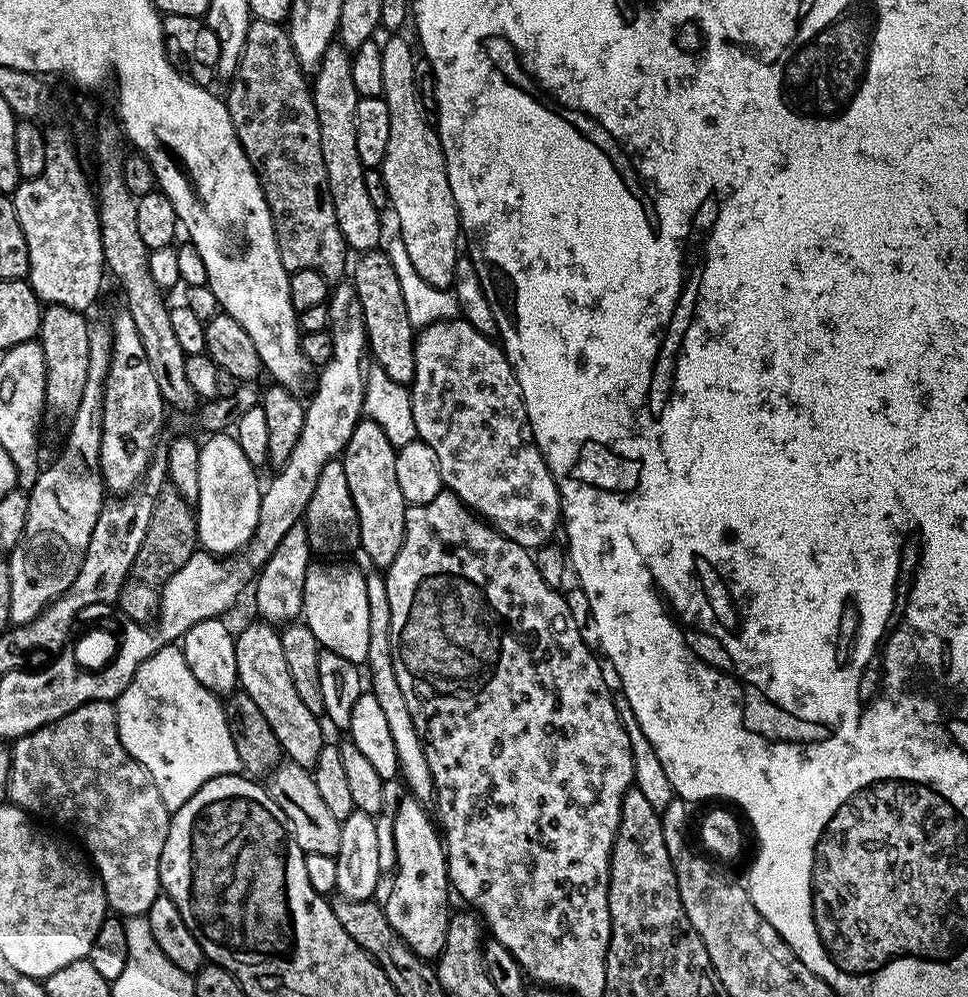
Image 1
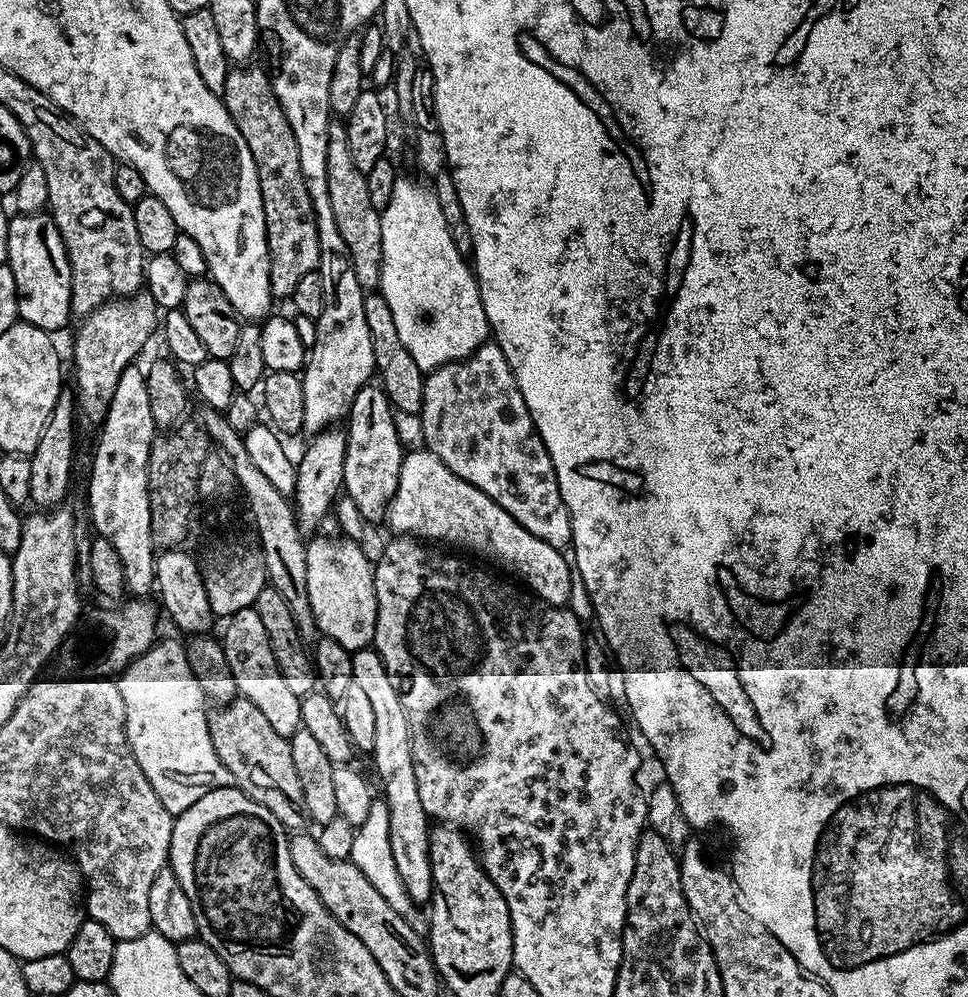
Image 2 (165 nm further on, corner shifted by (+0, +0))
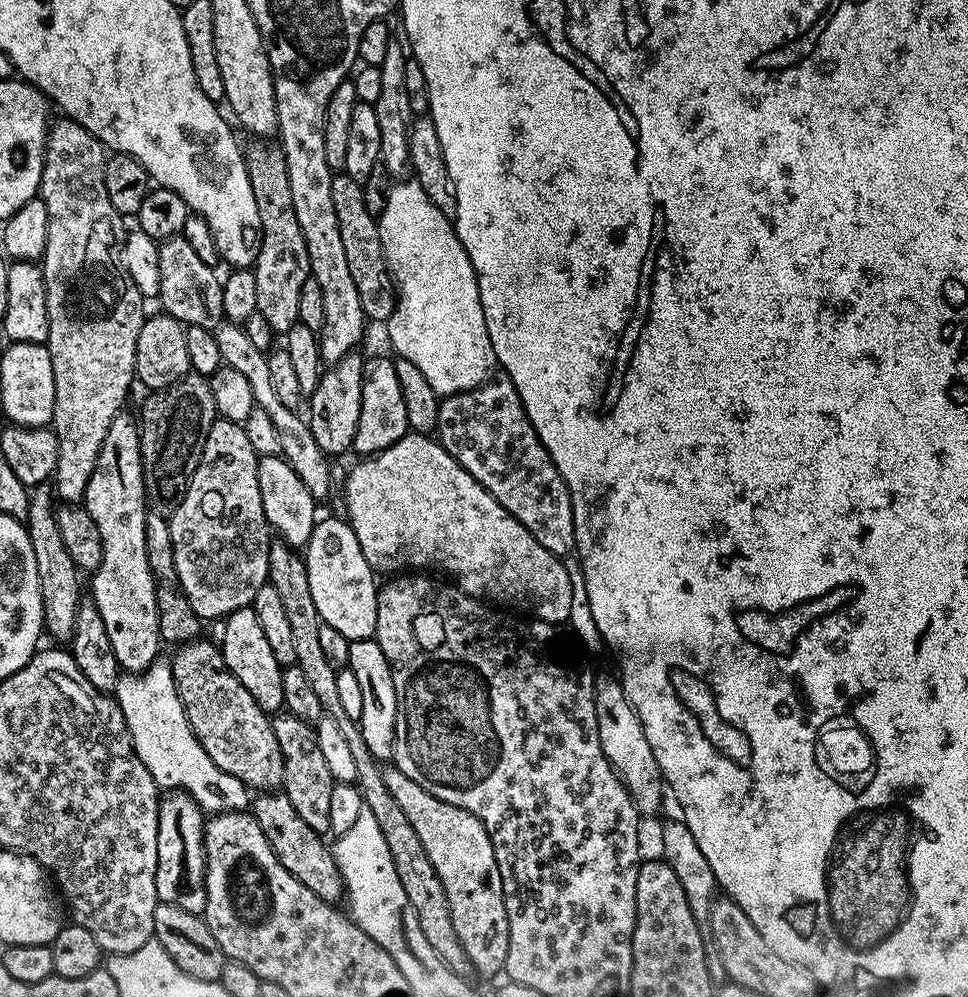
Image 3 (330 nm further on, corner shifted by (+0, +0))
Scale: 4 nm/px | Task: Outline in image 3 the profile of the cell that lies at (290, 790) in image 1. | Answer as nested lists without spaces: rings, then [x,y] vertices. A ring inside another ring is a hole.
[[[204,639],[179,645],[175,649],[176,657],[170,660],[178,698],[186,710],[192,732],[202,750],[210,754],[214,766],[226,774],[234,774],[234,778],[241,780],[249,790],[271,793],[283,785],[284,763],[269,713],[264,712],[258,702],[250,698],[246,686],[234,678],[226,666],[223,651]]]

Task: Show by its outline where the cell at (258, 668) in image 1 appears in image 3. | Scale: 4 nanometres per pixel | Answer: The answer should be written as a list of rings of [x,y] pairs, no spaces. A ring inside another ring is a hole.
[[[251,606],[234,610],[224,621],[224,644],[222,651],[226,666],[246,686],[250,698],[258,702],[258,706],[266,713],[275,714],[284,708],[282,698],[282,674],[284,668],[274,658],[270,645],[266,643],[266,634],[258,622],[258,614],[254,614]]]

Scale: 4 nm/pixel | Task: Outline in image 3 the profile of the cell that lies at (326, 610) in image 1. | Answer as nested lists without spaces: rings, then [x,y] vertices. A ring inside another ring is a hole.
[[[317,519],[308,543],[304,547],[304,561],[307,566],[310,594],[313,595],[314,606],[318,609],[321,621],[334,627],[334,630],[341,631],[349,642],[371,639],[375,635],[377,626],[378,583],[376,584],[374,580],[375,571],[366,562],[365,555],[362,554],[362,546],[359,545],[352,525],[347,519]]]

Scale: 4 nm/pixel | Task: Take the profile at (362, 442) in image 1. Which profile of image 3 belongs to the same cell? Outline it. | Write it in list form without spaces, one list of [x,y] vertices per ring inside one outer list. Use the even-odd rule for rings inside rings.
[[[369,355],[364,361],[362,414],[358,414],[358,430],[351,446],[351,451],[357,452],[360,458],[375,456],[377,452],[394,446],[394,442],[407,436],[410,431],[406,422],[406,402],[402,402],[402,386],[398,386],[396,360],[388,356]]]

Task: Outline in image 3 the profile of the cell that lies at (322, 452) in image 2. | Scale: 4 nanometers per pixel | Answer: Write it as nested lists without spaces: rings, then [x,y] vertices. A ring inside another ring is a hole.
[[[353,350],[320,373],[320,381],[314,394],[307,397],[307,424],[313,432],[314,441],[324,452],[325,456],[335,458],[339,452],[348,452],[352,439],[358,430],[358,414],[362,414],[362,374],[364,373],[363,355]]]

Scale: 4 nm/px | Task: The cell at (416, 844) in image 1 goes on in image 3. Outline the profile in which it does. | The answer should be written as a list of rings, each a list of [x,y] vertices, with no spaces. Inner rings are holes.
[[[374,638],[354,640],[350,643],[347,668],[354,674],[354,678],[358,678],[358,690],[362,693],[362,714],[358,723],[362,738],[366,742],[366,750],[370,750],[370,754],[377,762],[391,761],[398,718],[398,694],[394,690],[390,662],[386,654],[382,654],[382,646],[378,646]]]

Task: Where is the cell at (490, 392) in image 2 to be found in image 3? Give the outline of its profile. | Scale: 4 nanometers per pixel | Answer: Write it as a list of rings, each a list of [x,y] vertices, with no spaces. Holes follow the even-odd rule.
[[[489,378],[476,388],[441,399],[438,410],[438,426],[435,435],[440,445],[454,457],[487,492],[522,526],[526,526],[555,556],[565,557],[576,547],[572,496],[568,493],[562,474],[554,466],[550,454],[542,446],[526,410],[522,398],[507,378]]]

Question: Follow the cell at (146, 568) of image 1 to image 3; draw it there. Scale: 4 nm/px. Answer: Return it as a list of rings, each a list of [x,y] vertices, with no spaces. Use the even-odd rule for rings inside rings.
[[[189,374],[165,388],[147,393],[138,415],[140,461],[144,467],[144,495],[151,511],[171,516],[186,498],[188,483],[204,449],[204,436],[218,418],[209,377]]]

